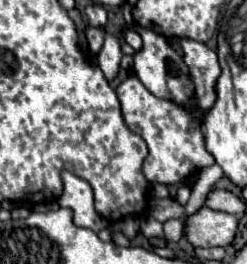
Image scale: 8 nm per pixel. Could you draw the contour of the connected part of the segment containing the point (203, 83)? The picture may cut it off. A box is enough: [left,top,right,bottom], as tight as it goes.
[181,39,221,113]

